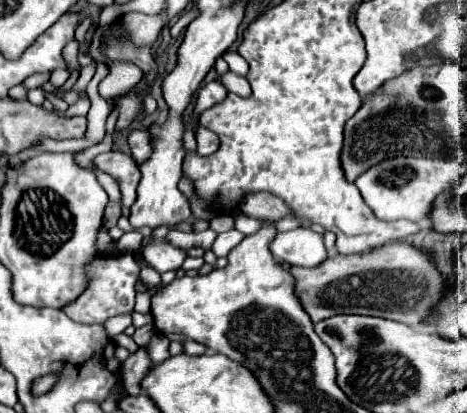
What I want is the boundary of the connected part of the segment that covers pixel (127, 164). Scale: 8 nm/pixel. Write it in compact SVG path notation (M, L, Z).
M103 153L95 159L95 165L109 173L111 177L119 179L121 187L121 201L125 207L131 207L137 197L137 183L139 183L139 169L137 163L125 153Z

